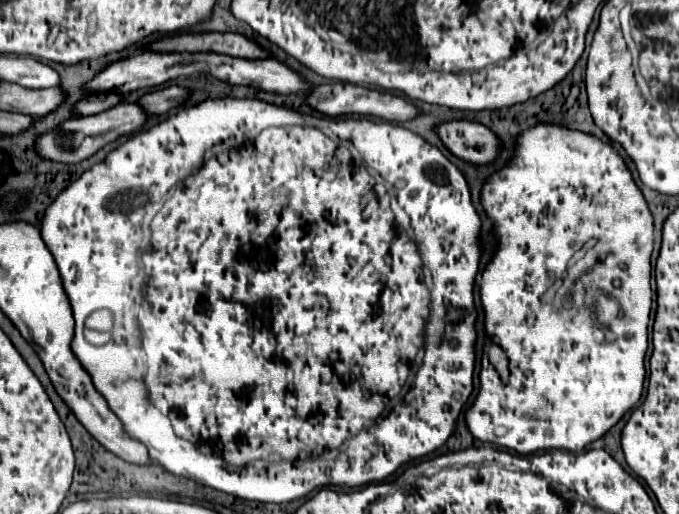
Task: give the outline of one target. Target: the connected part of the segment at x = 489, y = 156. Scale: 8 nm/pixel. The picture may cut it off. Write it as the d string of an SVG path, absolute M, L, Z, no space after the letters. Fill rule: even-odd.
M452 120L436 124L434 130L442 144L462 160L486 164L496 160L500 152L500 140L496 134L478 122Z

